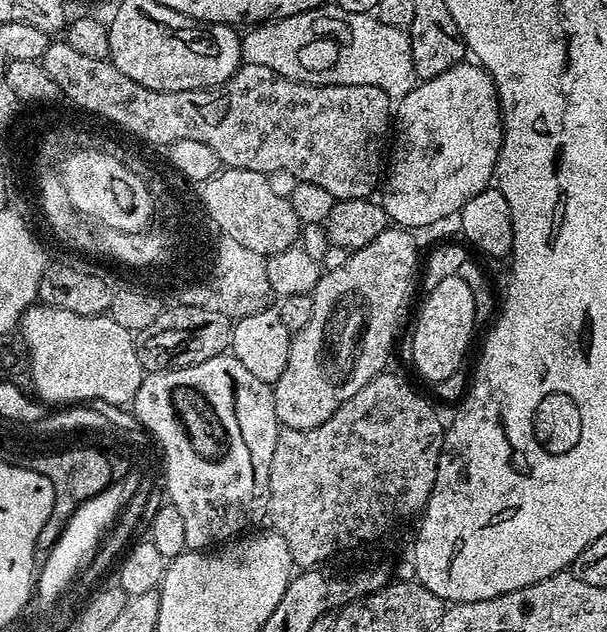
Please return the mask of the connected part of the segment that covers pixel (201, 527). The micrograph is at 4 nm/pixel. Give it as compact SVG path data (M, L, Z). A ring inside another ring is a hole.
M223 353L204 361L200 365L191 367L181 367L175 371L155 371L147 374L142 380L140 389L136 393L132 410L138 414L138 419L143 428L152 436L157 450L162 450L160 459L166 462L166 491L168 502L176 509L180 509L180 517L184 517L184 541L187 548L191 551L201 551L210 549L219 541L230 541L235 537L241 536L253 523L258 523L267 518L268 512L266 506L270 500L270 470L272 469L272 453L276 449L276 437L280 430L280 424L276 417L276 405L274 404L274 392L271 384L260 381L260 377L248 373L240 361L229 353Z

